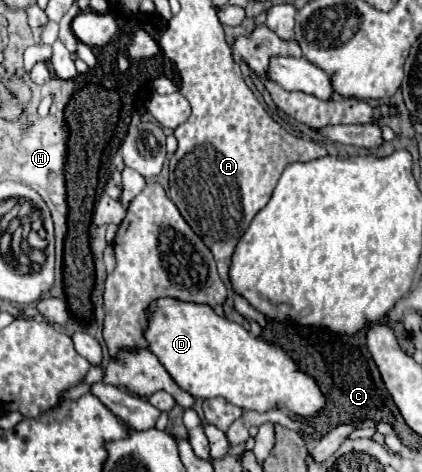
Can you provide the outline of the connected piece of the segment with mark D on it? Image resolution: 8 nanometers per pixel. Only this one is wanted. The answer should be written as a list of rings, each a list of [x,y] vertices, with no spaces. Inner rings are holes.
[[[158,299],[150,307],[148,317],[148,331],[144,337],[150,343],[150,351],[158,357],[158,361],[166,367],[172,379],[178,383],[180,389],[188,391],[192,397],[212,399],[224,397],[226,401],[238,405],[240,409],[254,409],[266,413],[274,407],[290,411],[302,419],[318,417],[322,407],[326,407],[326,397],[320,391],[320,385],[314,377],[300,371],[296,361],[278,345],[264,341],[262,337],[254,337],[242,325],[228,321],[214,313],[210,305],[196,305],[196,303],[176,303],[176,299]]]

